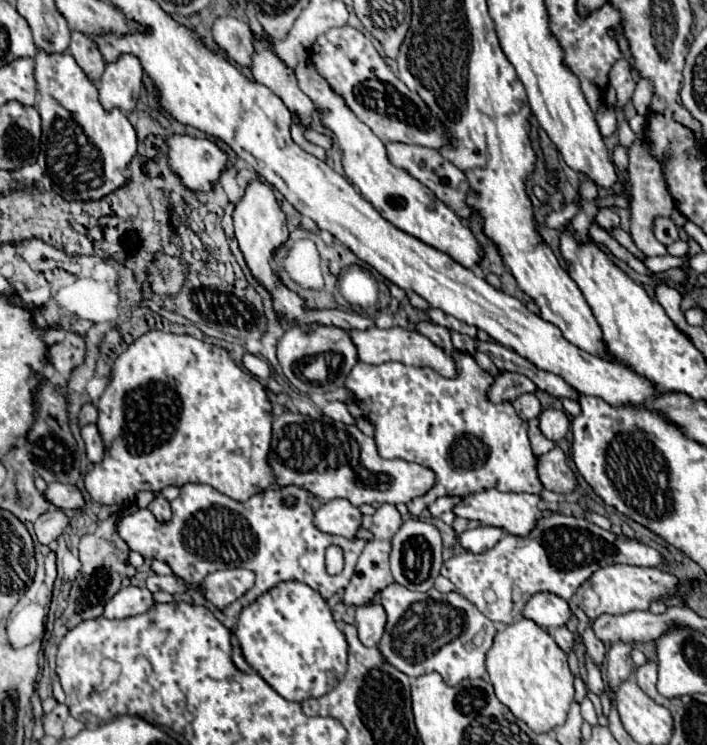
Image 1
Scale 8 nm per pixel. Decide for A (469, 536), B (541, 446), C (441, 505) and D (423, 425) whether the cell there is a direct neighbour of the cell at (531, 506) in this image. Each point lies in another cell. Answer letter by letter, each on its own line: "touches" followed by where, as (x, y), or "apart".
A: touches (493, 526)
B: apart
C: touches (458, 503)
D: touches (501, 491)

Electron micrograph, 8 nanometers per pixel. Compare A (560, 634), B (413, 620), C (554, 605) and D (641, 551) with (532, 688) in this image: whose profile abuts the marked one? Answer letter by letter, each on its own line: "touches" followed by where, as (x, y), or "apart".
A: touches (557, 642)
B: touches (488, 650)
C: touches (536, 622)
D: touches (510, 623)

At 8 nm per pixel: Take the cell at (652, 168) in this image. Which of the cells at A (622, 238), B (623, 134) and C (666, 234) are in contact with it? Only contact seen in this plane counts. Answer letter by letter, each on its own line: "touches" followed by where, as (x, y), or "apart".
A: touches (636, 245)
B: touches (632, 141)
C: touches (653, 229)

